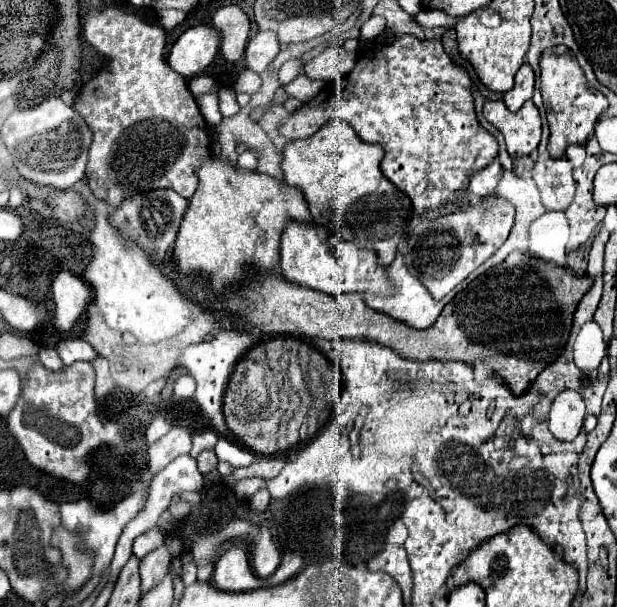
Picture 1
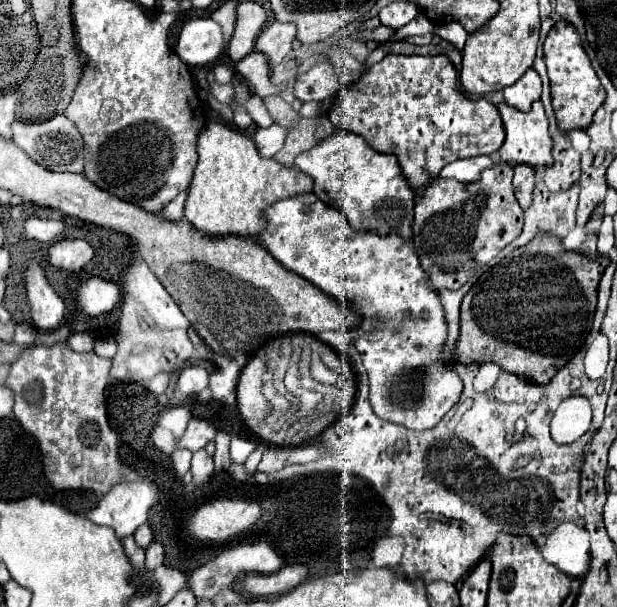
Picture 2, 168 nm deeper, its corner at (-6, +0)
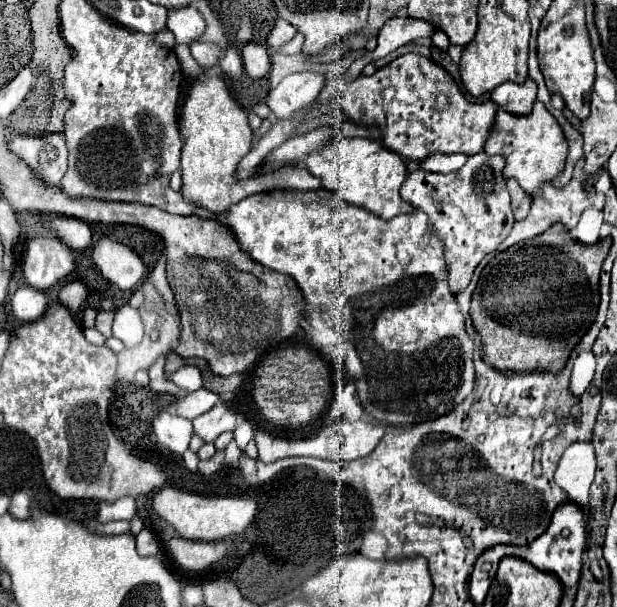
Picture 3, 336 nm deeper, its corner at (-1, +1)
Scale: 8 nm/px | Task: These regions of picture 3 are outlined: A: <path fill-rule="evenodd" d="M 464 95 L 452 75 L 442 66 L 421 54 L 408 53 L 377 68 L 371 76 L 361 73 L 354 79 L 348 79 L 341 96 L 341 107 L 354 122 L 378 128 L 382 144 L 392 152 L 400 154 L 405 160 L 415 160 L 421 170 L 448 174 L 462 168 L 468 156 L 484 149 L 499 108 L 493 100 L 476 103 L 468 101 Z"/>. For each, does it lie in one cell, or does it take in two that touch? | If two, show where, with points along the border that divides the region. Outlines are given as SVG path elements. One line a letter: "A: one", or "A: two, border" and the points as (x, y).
A: two, border (468, 155), (465, 152), (430, 152), (419, 163)

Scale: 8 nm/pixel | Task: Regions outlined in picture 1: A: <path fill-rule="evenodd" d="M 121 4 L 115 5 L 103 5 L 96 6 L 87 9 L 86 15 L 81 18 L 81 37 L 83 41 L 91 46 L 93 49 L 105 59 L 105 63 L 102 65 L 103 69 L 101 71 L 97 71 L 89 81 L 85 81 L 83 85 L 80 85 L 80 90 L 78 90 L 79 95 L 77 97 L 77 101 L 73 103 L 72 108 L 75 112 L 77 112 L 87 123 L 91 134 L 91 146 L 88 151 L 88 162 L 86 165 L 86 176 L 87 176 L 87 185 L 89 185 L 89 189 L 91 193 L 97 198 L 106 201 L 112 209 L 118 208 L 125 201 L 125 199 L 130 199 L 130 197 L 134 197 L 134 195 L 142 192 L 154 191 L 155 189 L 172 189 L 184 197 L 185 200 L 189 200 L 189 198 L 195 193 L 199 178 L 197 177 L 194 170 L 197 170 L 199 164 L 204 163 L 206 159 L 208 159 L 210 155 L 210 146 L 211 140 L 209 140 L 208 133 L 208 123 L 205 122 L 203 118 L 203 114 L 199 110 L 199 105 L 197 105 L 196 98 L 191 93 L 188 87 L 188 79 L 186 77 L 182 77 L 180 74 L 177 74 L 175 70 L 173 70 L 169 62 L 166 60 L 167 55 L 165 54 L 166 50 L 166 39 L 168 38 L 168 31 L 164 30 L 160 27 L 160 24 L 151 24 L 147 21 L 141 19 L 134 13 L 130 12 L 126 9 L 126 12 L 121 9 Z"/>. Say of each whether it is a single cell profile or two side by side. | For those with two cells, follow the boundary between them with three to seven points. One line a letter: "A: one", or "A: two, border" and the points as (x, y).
A: one

